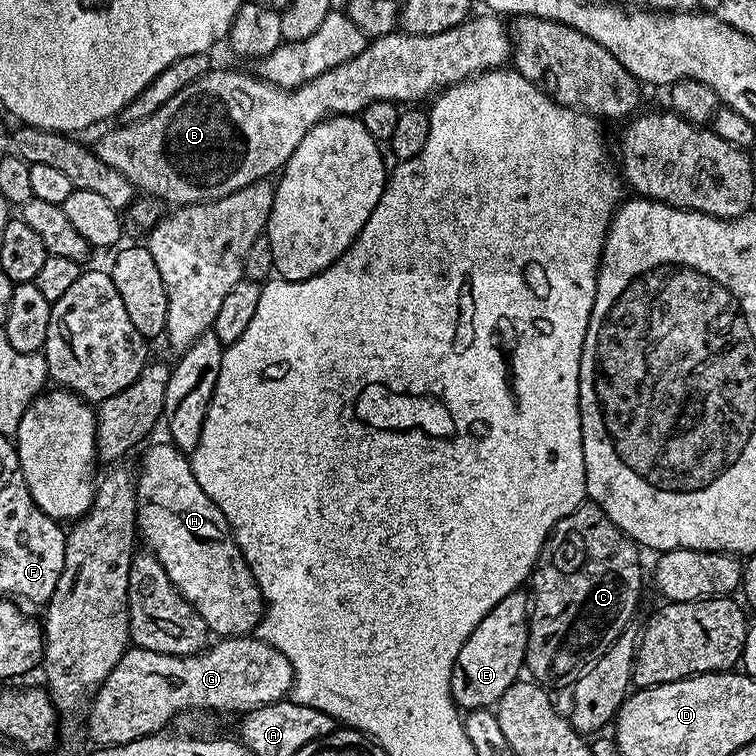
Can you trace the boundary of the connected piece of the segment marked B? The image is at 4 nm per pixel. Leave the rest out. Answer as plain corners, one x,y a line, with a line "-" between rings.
496,14
473,15
457,28
442,34
415,36
409,32
395,30
376,39
369,39
366,50
334,70
318,74
310,82
297,88
279,88
269,80
262,80
248,72
216,72
210,70
190,86
178,90
166,106
162,106
150,118
132,123
121,123
121,128
112,128
94,143
94,151
106,166
114,166
141,193
155,198
168,206
202,204
210,200
221,200
252,184
256,180
271,177
271,172
279,173
284,163
298,150
298,142
310,134
318,122
330,116
356,116
370,102
394,100
401,106
413,102
424,102
433,94
448,88
451,84
461,84
469,76
479,72
489,72
491,68
502,68
513,55
509,29

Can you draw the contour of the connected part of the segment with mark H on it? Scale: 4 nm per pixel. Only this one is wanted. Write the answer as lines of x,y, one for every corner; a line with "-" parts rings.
149,443
143,449
144,457
140,460
140,476
138,472
136,480
136,527
139,539
143,543
145,540
148,543
145,545
158,558
158,562
162,562
166,574
170,574
170,582
180,591
182,598
186,598
186,602
190,602
190,606
202,614
209,633
220,638
255,633
266,611
264,599
242,550
232,536
232,527
226,522
222,510
214,506
206,490
198,486
191,459
172,443
163,443

